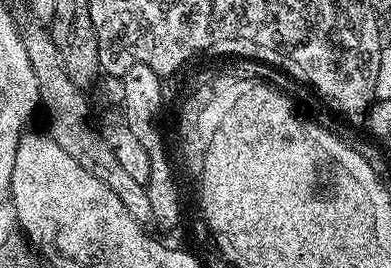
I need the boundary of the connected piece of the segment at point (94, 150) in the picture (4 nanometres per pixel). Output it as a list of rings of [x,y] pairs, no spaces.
[[[32,24],[22,33],[24,48],[28,59],[31,60],[32,70],[35,72],[37,95],[43,108],[47,110],[49,118],[48,135],[61,146],[62,150],[75,158],[79,164],[86,167],[92,175],[102,179],[111,188],[128,211],[131,211],[139,220],[147,218],[150,213],[150,198],[148,189],[141,183],[132,179],[117,157],[111,150],[111,146],[102,138],[101,134],[89,126],[85,116],[89,112],[89,106],[84,91],[77,87],[67,76],[66,70],[61,66],[61,58],[54,46],[52,35],[42,25]]]

